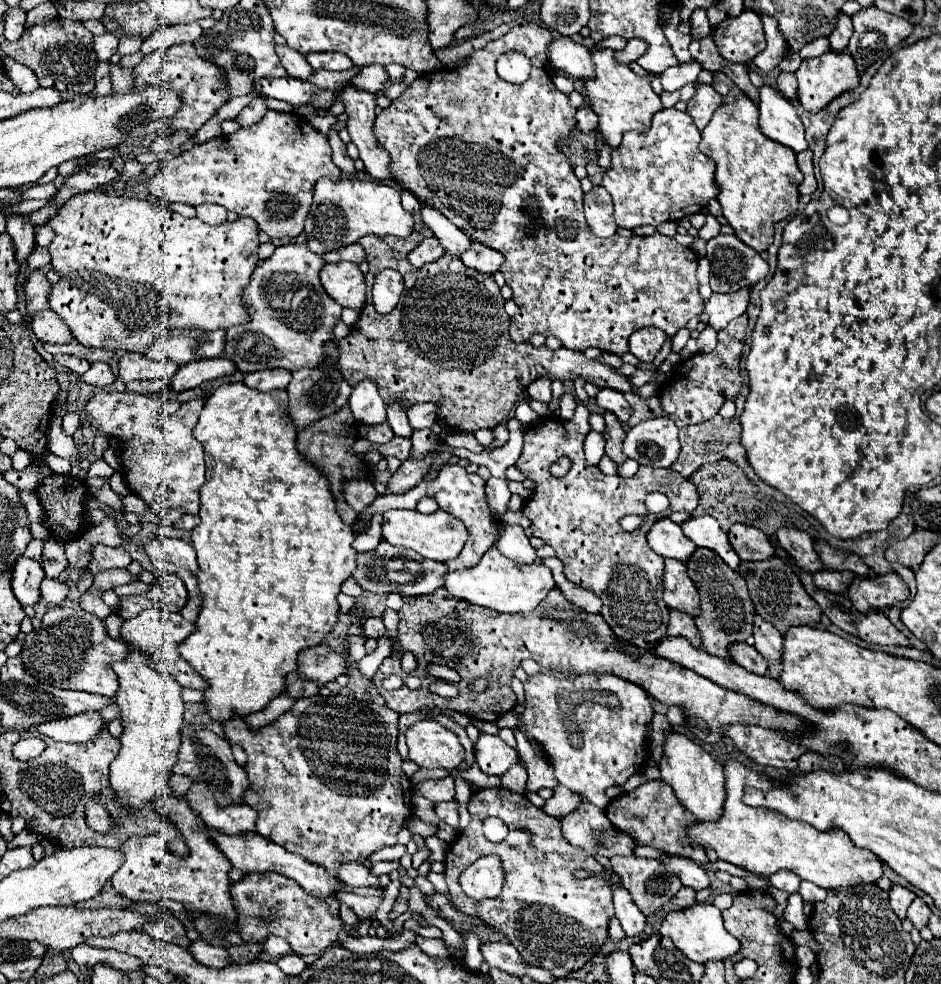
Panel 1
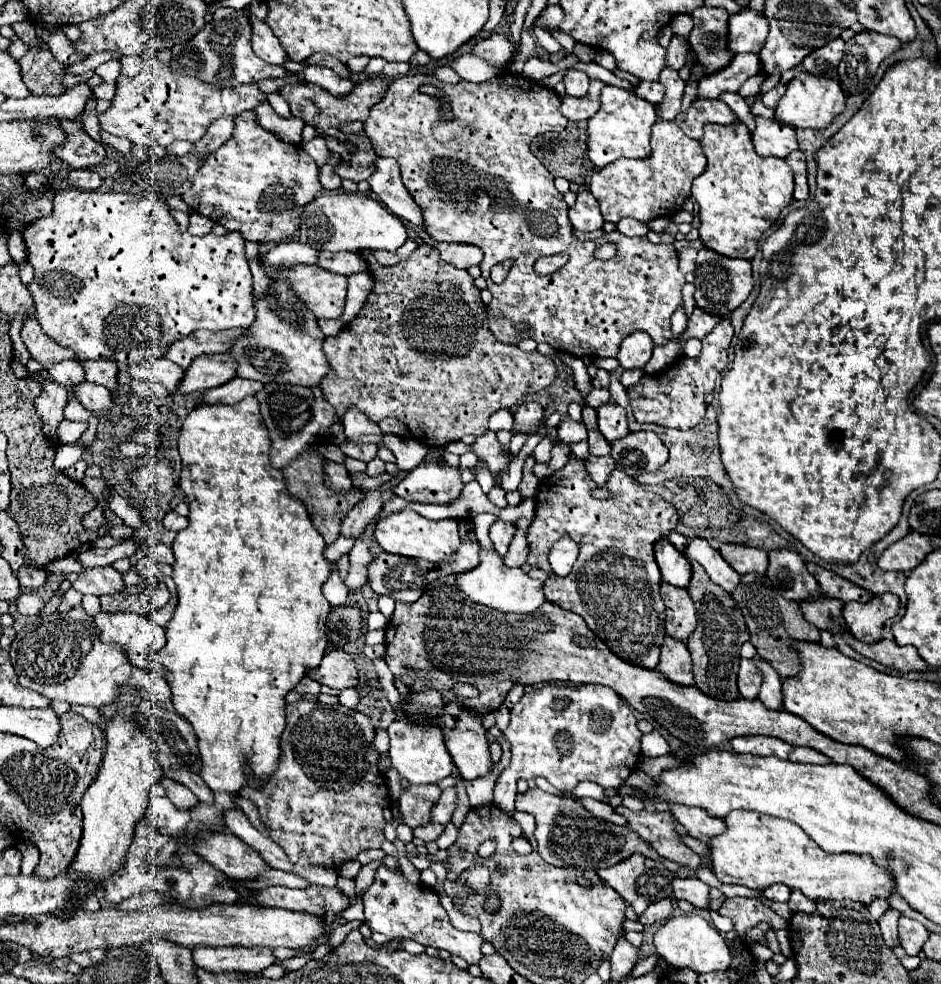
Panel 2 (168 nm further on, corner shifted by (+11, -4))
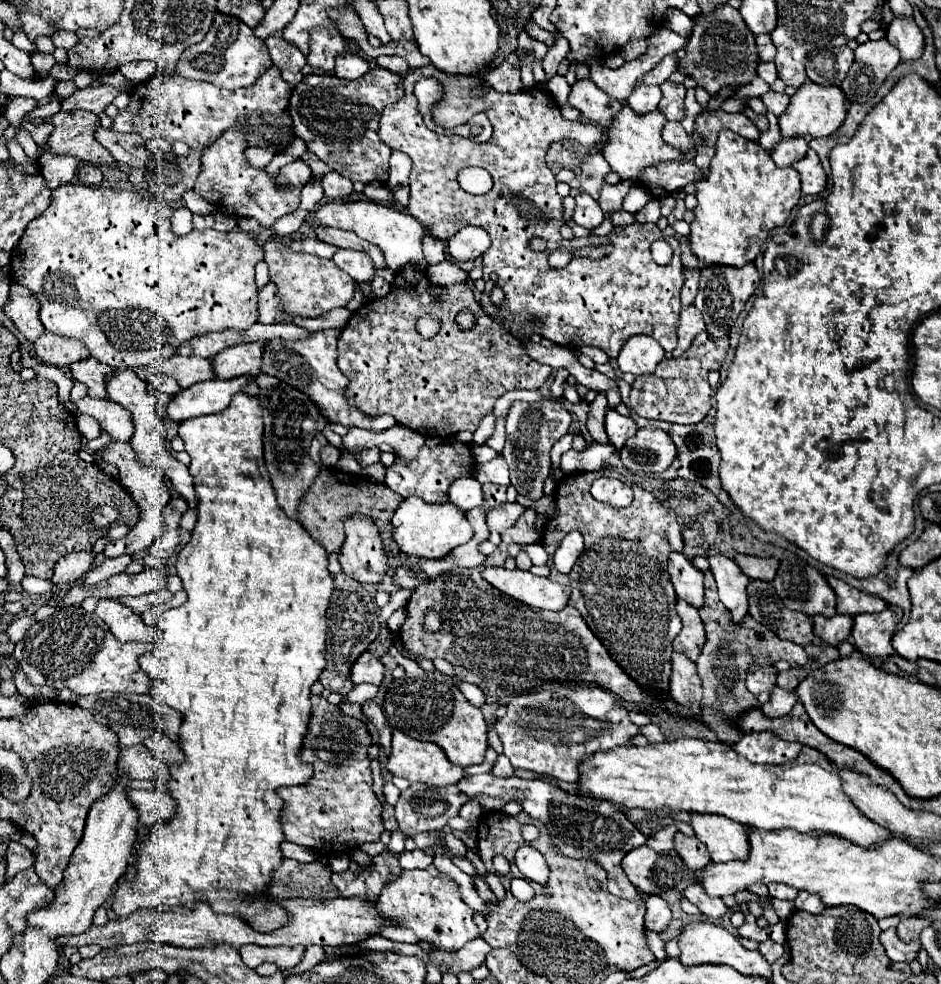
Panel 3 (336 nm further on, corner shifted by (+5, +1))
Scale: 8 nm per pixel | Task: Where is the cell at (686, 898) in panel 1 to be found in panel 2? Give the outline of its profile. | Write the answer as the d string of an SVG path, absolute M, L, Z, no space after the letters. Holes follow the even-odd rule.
M670 898L658 900L658 902L650 904L650 908L648 908L644 914L638 916L638 922L640 922L640 924L654 924L654 922L666 920L666 918L670 918L672 910L674 910L674 902L672 902Z

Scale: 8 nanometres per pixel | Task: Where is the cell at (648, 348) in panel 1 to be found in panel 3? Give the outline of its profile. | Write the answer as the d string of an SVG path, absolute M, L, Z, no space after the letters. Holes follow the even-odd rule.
M634 335L628 339L628 343L622 347L618 355L618 367L624 373L634 375L646 375L656 369L656 365L664 359L662 347L646 335Z

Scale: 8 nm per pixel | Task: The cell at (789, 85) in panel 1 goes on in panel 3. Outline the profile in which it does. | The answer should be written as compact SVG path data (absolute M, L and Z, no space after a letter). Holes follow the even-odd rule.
M768 91L768 93L762 95L762 101L764 101L764 105L766 105L766 109L768 109L770 113L774 113L776 117L780 117L780 115L786 111L786 107L788 107L790 97L788 97L786 93Z

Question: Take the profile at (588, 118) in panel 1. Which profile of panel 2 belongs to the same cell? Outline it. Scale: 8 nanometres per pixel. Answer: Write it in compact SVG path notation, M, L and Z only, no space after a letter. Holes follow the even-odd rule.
M592 80L590 90L584 98L562 98L560 112L570 122L582 122L582 120L592 118L600 108L600 90L602 90L602 82Z

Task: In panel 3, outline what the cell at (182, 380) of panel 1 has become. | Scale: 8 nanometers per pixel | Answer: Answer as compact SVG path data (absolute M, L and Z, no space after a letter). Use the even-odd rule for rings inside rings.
M256 341L256 343L236 345L218 353L212 359L216 377L218 379L234 379L240 375L256 377L262 367L262 347L266 347L266 343Z

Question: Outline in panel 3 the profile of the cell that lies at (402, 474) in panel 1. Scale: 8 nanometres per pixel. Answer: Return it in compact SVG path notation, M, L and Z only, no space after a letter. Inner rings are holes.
M362 515L346 519L346 541L340 551L342 573L358 583L380 583L388 569L388 557L374 521Z

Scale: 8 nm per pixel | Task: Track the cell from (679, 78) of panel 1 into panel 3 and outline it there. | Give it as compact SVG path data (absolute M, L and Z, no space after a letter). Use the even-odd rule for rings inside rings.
M640 85L632 91L632 95L626 99L630 109L636 111L636 115L646 115L658 107L658 101L662 99L660 87L650 87L650 85Z

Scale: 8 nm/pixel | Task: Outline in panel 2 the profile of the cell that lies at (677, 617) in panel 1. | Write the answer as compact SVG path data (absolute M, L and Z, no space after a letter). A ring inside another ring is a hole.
M670 636L664 638L660 646L660 664L658 670L676 684L694 684L692 678L692 660L690 652L684 642L672 640Z

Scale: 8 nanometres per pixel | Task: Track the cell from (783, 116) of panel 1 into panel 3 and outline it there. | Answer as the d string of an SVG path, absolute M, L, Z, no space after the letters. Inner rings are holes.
M794 137L794 139L782 139L776 149L772 151L772 161L778 167L790 167L792 163L796 163L798 159L802 159L802 155L806 155L808 151L808 143L804 137Z

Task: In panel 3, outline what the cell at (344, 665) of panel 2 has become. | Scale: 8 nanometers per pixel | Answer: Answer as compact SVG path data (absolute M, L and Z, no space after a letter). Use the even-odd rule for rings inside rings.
M364 651L358 661L352 665L352 673L350 673L352 681L356 685L360 683L372 683L372 685L380 685L384 679L384 665L378 657L374 657L370 651Z

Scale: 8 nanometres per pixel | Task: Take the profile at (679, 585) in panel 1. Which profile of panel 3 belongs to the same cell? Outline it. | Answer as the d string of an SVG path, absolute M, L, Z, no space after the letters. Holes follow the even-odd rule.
M678 599L676 611L678 611L678 617L682 619L682 631L674 639L674 651L686 655L690 661L696 661L706 641L700 615L692 605L688 605L682 599Z

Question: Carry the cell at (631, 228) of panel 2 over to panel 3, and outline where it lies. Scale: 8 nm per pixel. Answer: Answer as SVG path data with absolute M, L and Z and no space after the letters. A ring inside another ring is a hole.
M618 211L618 213L610 215L610 221L612 221L614 227L626 227L626 225L634 223L634 215L626 213L626 211Z

